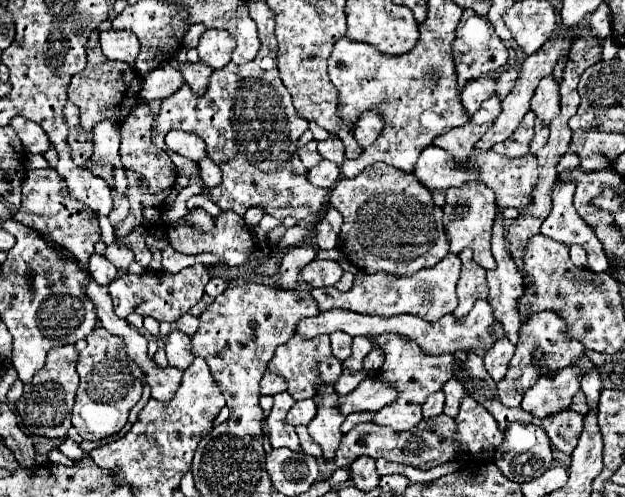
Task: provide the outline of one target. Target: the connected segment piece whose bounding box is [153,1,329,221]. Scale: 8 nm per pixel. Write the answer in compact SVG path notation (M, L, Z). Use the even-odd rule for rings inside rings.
M249 1L249 13L251 19L257 23L259 29L259 39L261 39L261 49L257 57L245 65L225 65L221 69L215 69L209 81L209 87L205 93L199 97L197 93L191 93L189 85L185 83L177 93L161 99L161 109L155 115L153 129L159 133L167 133L171 129L183 129L183 131L193 131L199 135L205 145L209 157L219 165L223 173L223 181L219 187L211 189L211 201L221 207L221 211L235 211L243 215L251 205L261 205L265 207L265 213L285 219L287 215L295 217L297 221L303 221L307 217L313 217L319 213L319 205L327 203L327 189L313 187L305 175L295 175L291 171L289 157L295 153L295 143L297 139L309 129L309 121L299 117L287 87L281 83L279 71L277 71L277 41L275 41L275 13L263 3L263 1Z

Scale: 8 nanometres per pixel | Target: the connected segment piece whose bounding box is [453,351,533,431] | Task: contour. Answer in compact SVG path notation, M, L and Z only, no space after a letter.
M467 351L465 355L467 355L465 361L459 361L457 357L453 357L453 375L465 387L467 395L471 395L483 407L487 407L487 411L499 423L499 429L505 431L513 421L533 423L533 417L525 409L521 407L509 409L499 401L497 389L495 389L497 385L491 379L491 375L485 371L483 359L473 351Z

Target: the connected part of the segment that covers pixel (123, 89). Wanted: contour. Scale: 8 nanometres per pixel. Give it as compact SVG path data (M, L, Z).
M91 33L87 43L87 67L71 79L71 85L67 91L69 101L79 107L79 119L85 131L90 131L95 123L103 119L111 119L117 125L121 125L125 117L131 113L131 109L141 101L137 95L139 91L141 91L139 71L131 69L121 61L111 61L103 57L99 49L99 33Z

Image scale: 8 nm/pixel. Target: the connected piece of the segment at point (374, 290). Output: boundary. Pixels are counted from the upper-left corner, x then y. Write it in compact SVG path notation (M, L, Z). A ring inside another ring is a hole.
M449 253L443 261L439 261L435 267L419 269L411 277L397 277L389 273L373 273L367 275L363 271L356 273L355 281L349 291L339 291L335 287L315 287L311 289L311 295L319 303L321 311L329 309L349 309L355 313L369 313L369 315L399 315L399 313L413 313L419 315L425 321L437 321L447 313L453 313L457 309L457 295L455 285L459 279L461 261L457 255Z

